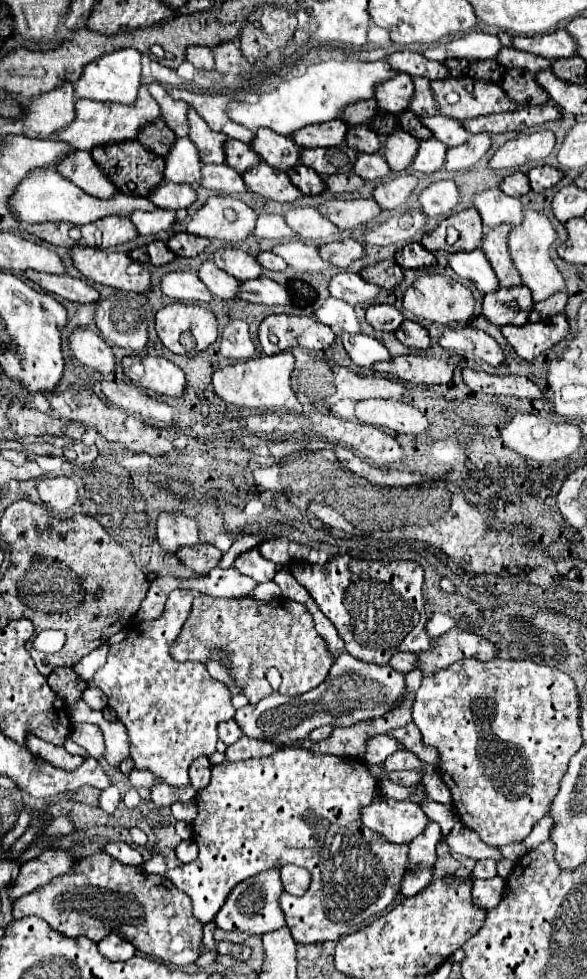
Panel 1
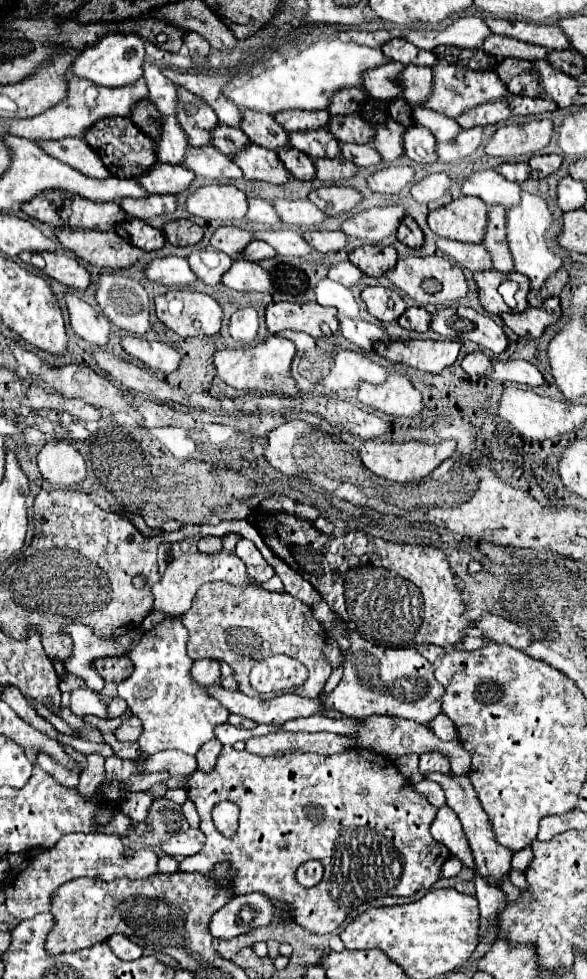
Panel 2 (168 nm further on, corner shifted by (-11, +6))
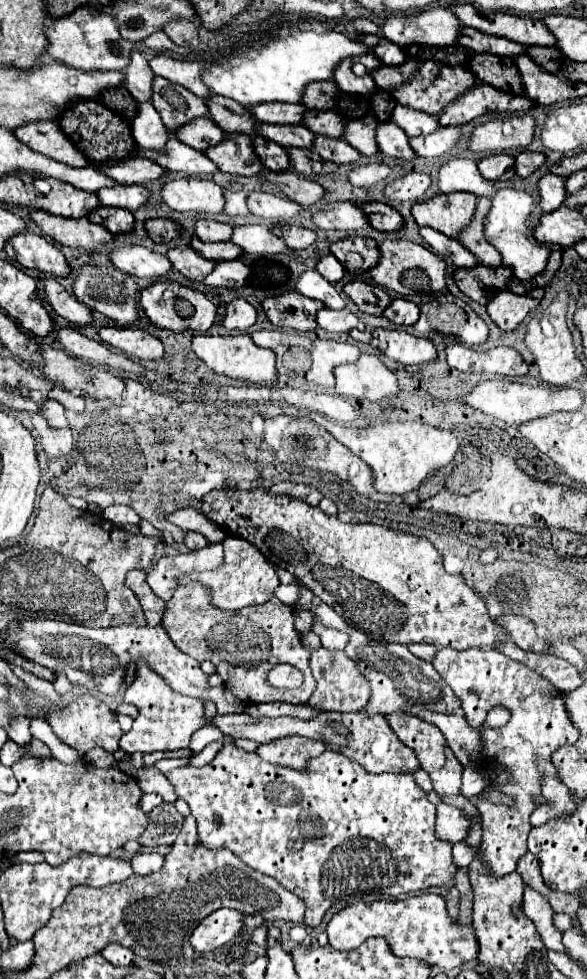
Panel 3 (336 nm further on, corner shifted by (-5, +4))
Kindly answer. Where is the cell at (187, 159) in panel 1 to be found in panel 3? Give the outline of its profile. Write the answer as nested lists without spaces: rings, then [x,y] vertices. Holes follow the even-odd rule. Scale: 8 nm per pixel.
[[[141,102],[137,116],[131,122],[131,136],[137,146],[147,150],[161,150],[169,140],[169,132],[163,126],[159,112],[151,106],[151,102]]]

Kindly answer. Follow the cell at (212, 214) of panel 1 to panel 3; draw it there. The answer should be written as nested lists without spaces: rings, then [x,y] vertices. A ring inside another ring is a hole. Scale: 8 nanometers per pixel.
[[[179,178],[161,186],[163,202],[179,212],[223,212],[223,190],[211,180]]]

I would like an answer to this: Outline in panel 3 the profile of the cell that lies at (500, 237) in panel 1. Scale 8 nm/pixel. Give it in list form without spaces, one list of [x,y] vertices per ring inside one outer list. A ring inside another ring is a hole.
[[[477,198],[475,214],[473,214],[471,222],[459,232],[457,240],[461,242],[461,246],[465,246],[479,260],[479,264],[495,268],[495,266],[501,264],[499,252],[483,236],[483,222],[485,222],[489,206],[491,206],[489,198]]]

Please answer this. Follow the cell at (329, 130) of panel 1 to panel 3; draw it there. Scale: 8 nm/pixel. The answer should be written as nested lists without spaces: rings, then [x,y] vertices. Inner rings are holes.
[[[263,102],[259,106],[247,108],[255,120],[269,124],[301,124],[305,106],[303,104],[283,104],[283,102]]]

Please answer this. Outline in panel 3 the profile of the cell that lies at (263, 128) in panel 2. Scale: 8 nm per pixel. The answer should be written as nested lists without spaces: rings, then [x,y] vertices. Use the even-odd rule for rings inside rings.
[[[211,94],[211,98],[205,98],[205,104],[209,108],[211,120],[223,132],[243,132],[243,134],[255,132],[257,120],[243,106],[239,106],[239,102]]]

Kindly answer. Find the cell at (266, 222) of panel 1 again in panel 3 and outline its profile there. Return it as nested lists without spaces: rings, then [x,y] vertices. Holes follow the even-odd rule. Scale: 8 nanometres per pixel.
[[[223,190],[225,194],[225,208],[223,212],[225,214],[231,214],[231,216],[247,216],[249,214],[249,208],[247,208],[247,194],[245,192],[231,192],[231,190]]]

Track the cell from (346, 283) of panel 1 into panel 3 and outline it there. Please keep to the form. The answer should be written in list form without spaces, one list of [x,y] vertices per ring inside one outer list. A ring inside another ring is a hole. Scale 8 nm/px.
[[[323,254],[323,256],[319,258],[319,262],[315,264],[315,268],[317,268],[317,272],[319,272],[323,278],[327,278],[331,284],[339,282],[339,280],[343,278],[343,274],[345,274],[343,264],[339,264],[333,254]]]

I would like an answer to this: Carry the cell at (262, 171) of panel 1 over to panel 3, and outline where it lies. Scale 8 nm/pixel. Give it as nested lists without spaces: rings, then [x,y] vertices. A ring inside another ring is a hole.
[[[227,134],[227,138],[205,150],[207,158],[219,166],[221,172],[237,176],[257,176],[263,166],[251,148],[249,134]]]

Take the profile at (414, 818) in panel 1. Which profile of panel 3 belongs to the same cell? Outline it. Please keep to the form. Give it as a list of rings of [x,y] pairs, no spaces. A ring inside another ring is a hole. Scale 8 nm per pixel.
[[[447,804],[437,806],[437,826],[435,826],[437,838],[457,844],[467,838],[469,826],[471,818],[467,818],[463,810],[459,810],[457,806],[447,806]]]

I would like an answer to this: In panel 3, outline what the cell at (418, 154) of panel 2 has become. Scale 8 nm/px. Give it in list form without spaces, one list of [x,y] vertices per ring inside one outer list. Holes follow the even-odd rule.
[[[381,122],[375,134],[377,134],[375,136],[377,148],[381,154],[391,156],[391,158],[403,158],[403,160],[415,158],[415,152],[409,146],[409,136],[393,122]]]

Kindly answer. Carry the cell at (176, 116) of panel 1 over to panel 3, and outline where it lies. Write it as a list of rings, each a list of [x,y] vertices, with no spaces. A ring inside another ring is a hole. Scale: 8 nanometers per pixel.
[[[139,50],[131,52],[131,62],[125,74],[125,88],[137,102],[147,102],[151,98],[151,84],[153,84],[153,70],[149,68],[149,62]]]

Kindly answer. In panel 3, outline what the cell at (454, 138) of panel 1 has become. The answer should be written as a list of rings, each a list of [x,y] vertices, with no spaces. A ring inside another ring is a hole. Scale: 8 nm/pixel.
[[[395,106],[391,120],[407,134],[407,136],[421,136],[421,134],[431,134],[439,126],[435,116],[423,114],[419,110],[411,110],[407,106]]]

